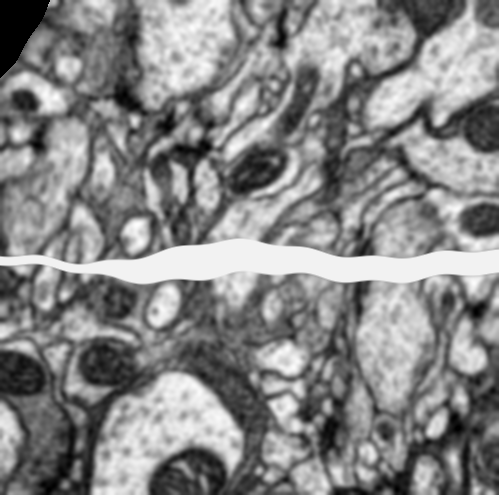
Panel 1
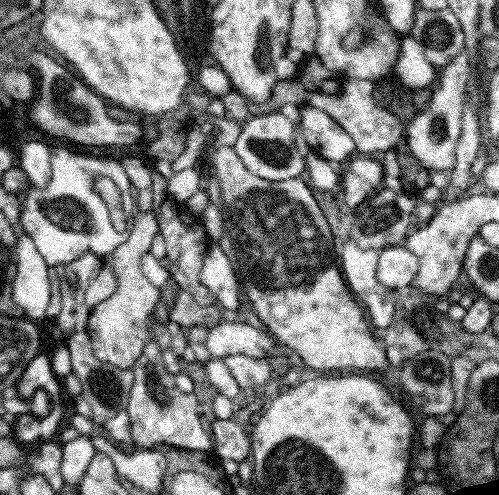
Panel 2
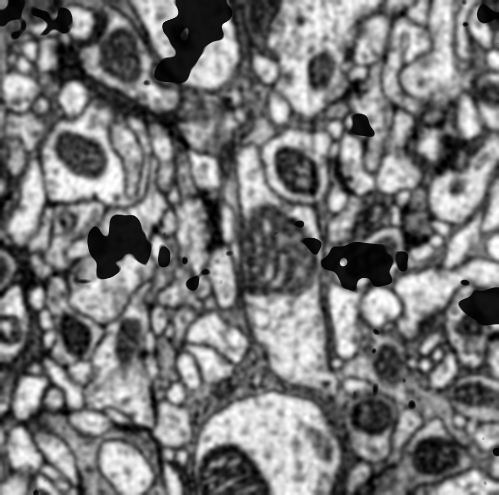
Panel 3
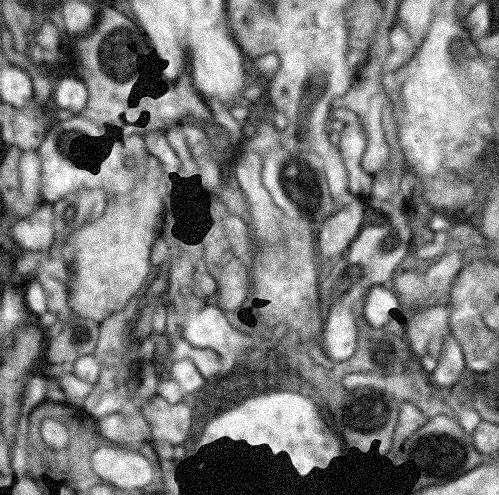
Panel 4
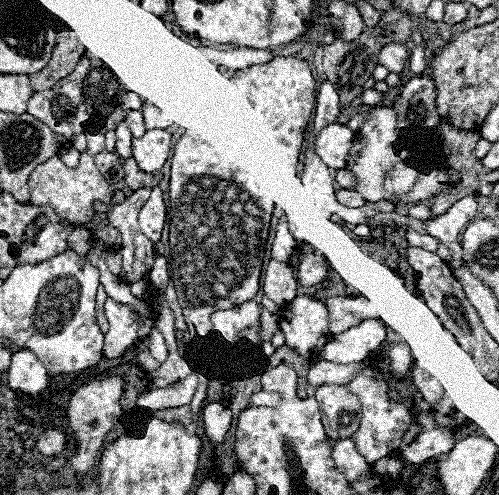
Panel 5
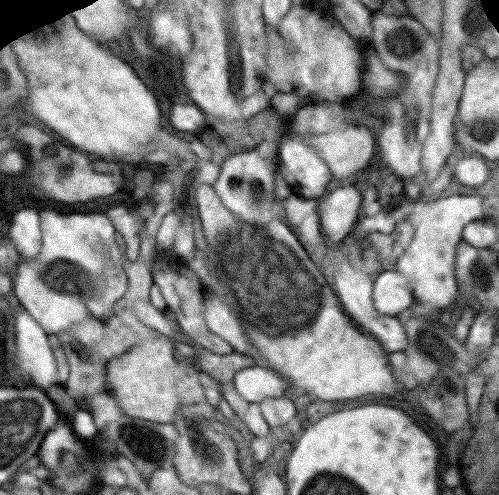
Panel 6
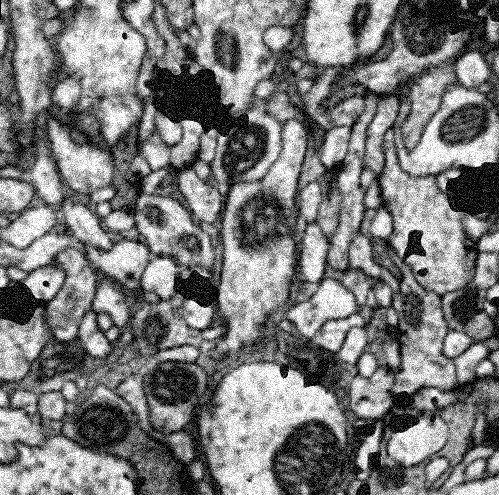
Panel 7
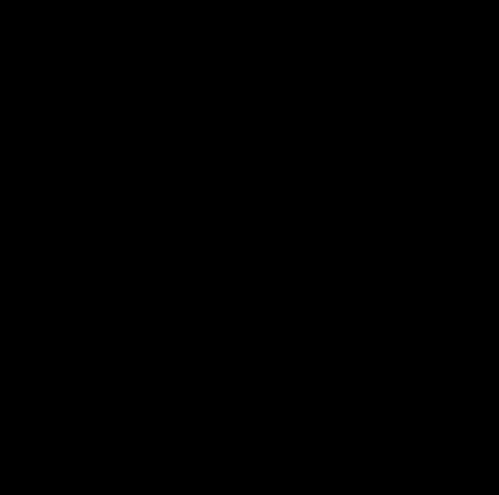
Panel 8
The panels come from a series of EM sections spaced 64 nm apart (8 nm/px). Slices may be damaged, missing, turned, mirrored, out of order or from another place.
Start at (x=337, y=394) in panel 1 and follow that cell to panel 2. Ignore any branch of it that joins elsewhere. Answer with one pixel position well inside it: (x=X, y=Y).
(x=184, y=312)

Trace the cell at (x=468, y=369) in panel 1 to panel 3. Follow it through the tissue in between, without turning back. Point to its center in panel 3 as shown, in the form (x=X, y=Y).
(x=39, y=242)

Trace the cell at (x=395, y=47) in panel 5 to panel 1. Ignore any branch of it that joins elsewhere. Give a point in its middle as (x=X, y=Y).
(x=46, y=283)

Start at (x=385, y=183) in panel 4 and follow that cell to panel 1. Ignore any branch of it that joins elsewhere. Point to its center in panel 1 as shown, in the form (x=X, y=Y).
(x=197, y=135)

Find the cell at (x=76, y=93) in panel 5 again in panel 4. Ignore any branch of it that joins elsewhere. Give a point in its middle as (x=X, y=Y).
(x=118, y=348)

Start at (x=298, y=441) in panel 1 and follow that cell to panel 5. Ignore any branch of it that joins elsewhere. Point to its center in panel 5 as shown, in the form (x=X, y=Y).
(x=153, y=2)

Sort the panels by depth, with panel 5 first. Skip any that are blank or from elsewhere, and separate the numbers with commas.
5, 6, 2, 3, 7, 4, 1

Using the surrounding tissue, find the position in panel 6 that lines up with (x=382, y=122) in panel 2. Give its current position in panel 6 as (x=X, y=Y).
(x=354, y=144)

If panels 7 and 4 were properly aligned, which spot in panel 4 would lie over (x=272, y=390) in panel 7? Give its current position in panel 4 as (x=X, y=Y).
(x=268, y=418)

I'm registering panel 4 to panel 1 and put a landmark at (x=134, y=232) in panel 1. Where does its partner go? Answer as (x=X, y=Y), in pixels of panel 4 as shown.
(x=383, y=306)

